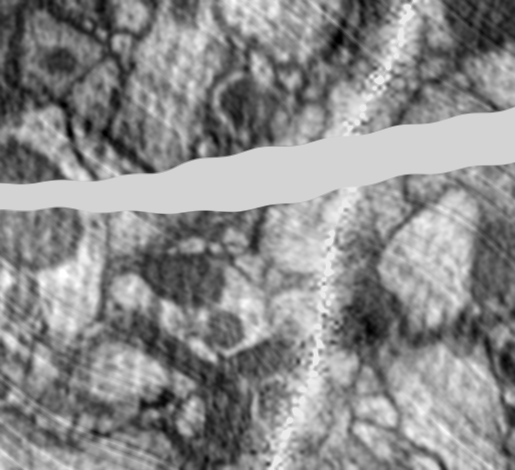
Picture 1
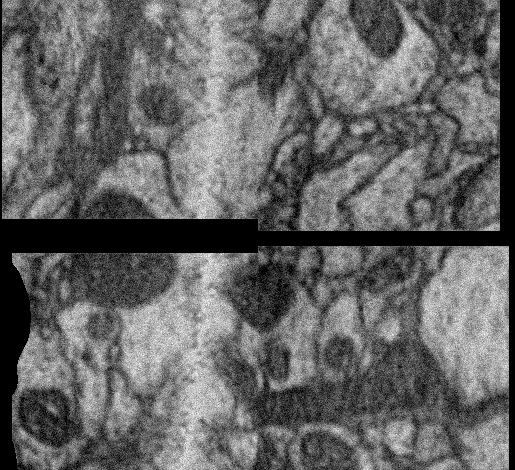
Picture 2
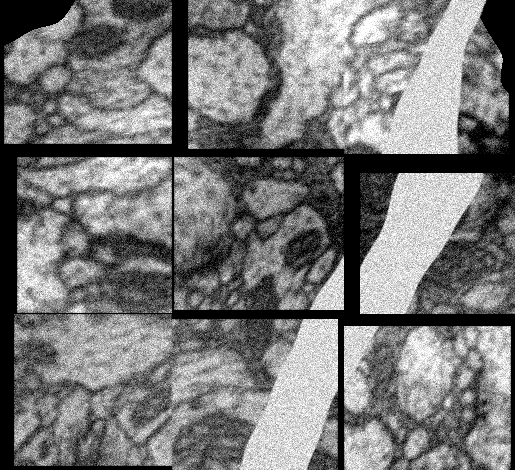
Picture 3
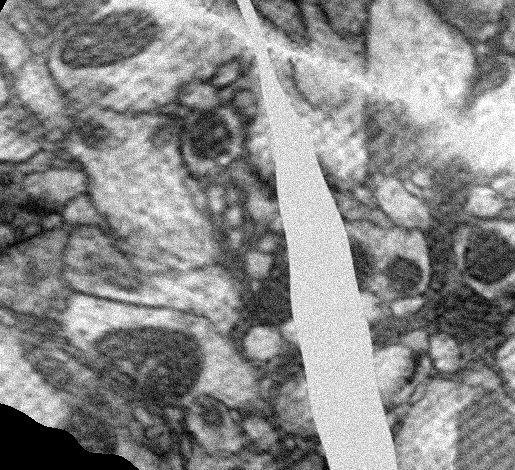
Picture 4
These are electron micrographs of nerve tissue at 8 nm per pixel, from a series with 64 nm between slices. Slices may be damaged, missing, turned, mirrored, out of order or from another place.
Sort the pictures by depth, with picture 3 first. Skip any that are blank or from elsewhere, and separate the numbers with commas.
3, 4, 1, 2

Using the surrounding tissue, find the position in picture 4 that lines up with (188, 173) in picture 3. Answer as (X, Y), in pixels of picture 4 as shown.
(350, 129)

